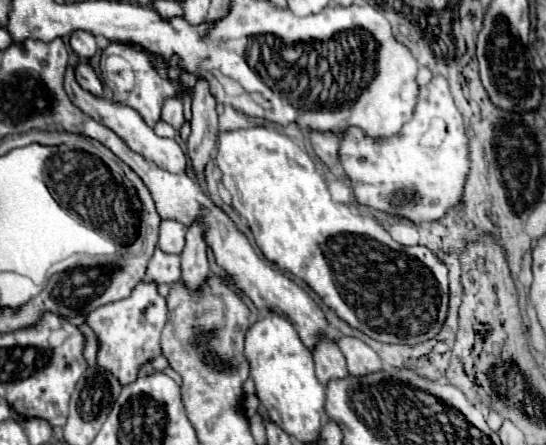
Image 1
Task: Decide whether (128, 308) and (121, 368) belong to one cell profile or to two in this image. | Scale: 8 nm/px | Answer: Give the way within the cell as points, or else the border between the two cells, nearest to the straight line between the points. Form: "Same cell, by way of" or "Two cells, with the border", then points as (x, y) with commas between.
Same cell, by way of (122, 331)

